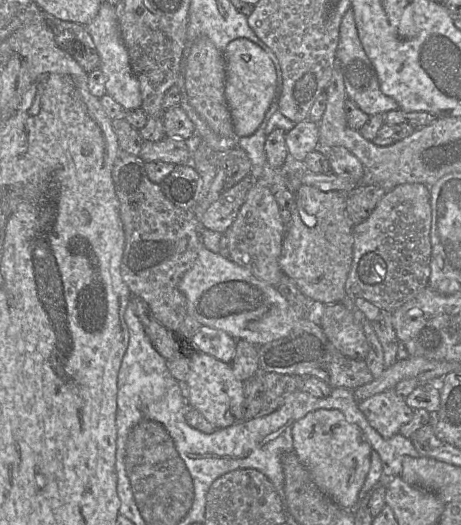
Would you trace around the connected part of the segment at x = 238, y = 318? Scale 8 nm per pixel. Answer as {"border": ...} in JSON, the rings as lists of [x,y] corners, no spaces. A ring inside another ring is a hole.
{"border":[[[201,242],[200,249],[198,251],[198,255],[197,255],[195,262],[193,263],[192,267],[184,273],[177,287],[179,291],[186,298],[187,316],[194,318],[201,326],[209,326],[214,329],[222,330],[236,340],[243,339],[255,346],[260,346],[265,343],[285,337],[291,332],[291,330],[294,328],[294,326],[297,324],[297,322],[300,319],[307,318],[307,317],[304,317],[303,310],[301,310],[299,307],[294,307],[293,305],[291,305],[279,292],[277,287],[274,287],[270,284],[267,284],[264,281],[259,280],[248,269],[237,265],[236,263],[231,261],[229,258],[222,256],[220,253],[214,253],[208,250],[204,246],[203,242]]]}

